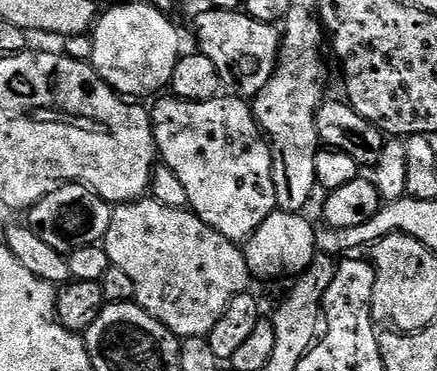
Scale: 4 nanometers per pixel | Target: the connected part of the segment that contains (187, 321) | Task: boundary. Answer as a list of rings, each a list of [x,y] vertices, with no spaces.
[[[151,197],[119,204],[112,212],[110,229],[104,234],[102,246],[108,254],[109,264],[123,269],[130,281],[134,281],[135,302],[181,340],[207,337],[214,325],[222,321],[226,305],[230,305],[234,297],[245,294],[249,290],[248,282],[252,283],[254,279],[243,250],[233,240],[210,229],[210,225],[202,222],[191,209],[167,207]]]

